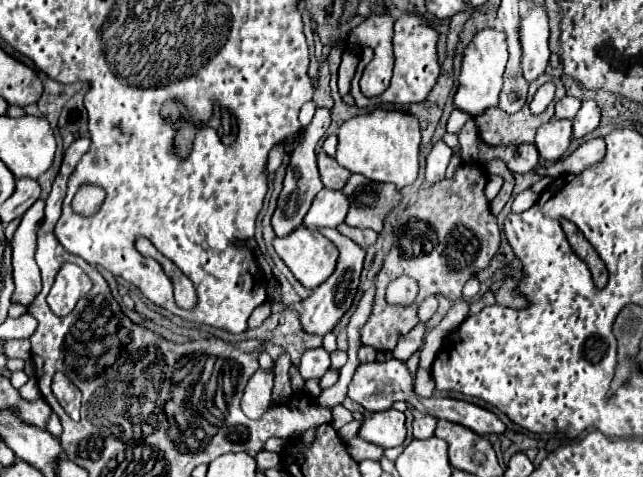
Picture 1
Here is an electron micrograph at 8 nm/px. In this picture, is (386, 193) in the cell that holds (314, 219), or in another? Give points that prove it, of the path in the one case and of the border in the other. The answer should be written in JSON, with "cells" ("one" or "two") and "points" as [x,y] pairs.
{"cells":"two","points":[[342,191],[349,202],[349,210],[345,219],[345,223]]}

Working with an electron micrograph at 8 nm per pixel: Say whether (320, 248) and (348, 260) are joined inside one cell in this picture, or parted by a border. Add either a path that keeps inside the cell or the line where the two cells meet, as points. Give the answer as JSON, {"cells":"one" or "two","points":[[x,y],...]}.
{"cells":"two","points":[[313,291],[334,273],[339,256],[338,249],[334,246],[334,243],[330,242],[323,234],[320,234],[319,229]]}

